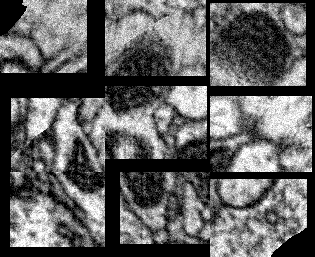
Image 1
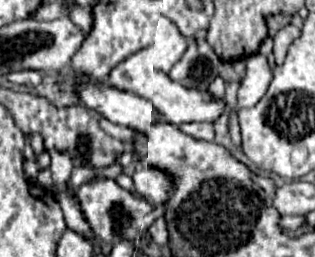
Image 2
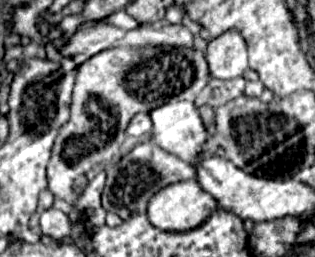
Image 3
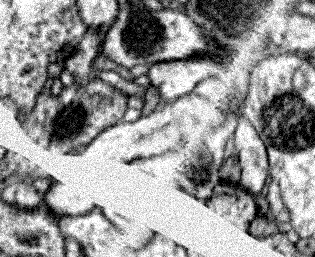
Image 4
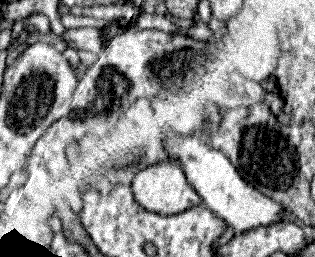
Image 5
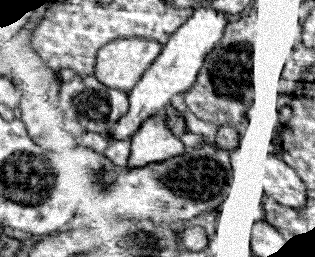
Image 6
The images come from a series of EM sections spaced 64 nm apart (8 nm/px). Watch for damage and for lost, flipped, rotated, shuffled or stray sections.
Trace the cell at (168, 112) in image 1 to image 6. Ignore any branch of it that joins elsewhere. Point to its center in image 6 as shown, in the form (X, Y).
(118, 153)

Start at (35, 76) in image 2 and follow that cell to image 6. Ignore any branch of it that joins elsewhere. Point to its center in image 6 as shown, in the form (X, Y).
(234, 1)

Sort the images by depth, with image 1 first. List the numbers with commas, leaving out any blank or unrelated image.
1, 3, 5, 6, 4, 2

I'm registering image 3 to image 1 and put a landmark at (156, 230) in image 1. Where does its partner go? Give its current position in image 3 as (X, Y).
(49, 192)

